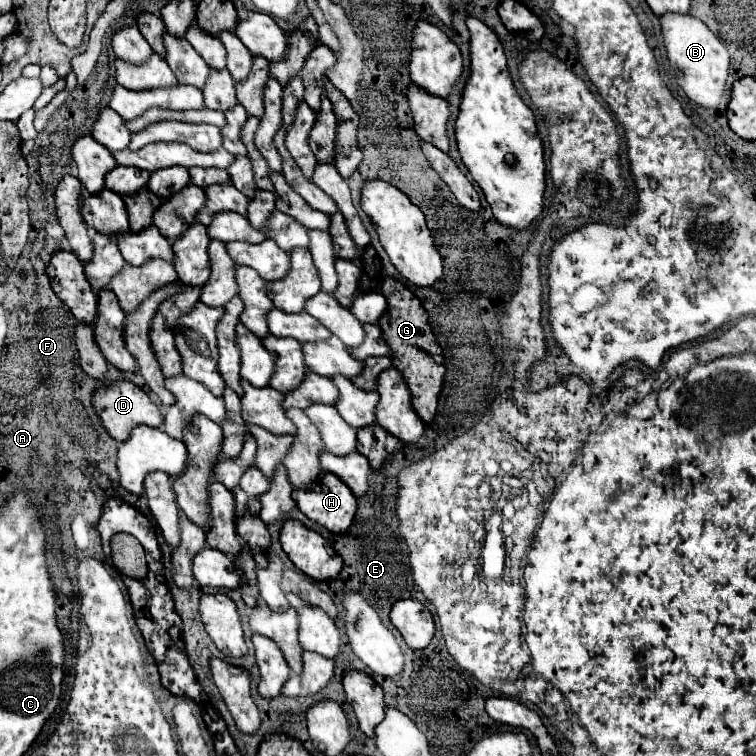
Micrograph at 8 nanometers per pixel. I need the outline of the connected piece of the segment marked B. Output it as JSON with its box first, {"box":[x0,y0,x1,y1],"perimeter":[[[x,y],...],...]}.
{"box":[660,15,730,109],"perimeter":[[[662,15],[660,23],[664,45],[668,51],[668,61],[682,91],[700,107],[718,109],[724,97],[730,67],[730,55],[724,43],[700,19],[692,15]]]}

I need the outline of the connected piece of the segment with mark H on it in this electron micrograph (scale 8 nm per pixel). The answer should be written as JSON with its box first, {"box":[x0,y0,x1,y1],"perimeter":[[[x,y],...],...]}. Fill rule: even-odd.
{"box":[294,473,358,533],"perimeter":[[[324,473],[312,491],[294,489],[294,501],[298,509],[330,533],[346,533],[354,523],[354,511],[358,499],[336,475]]]}

